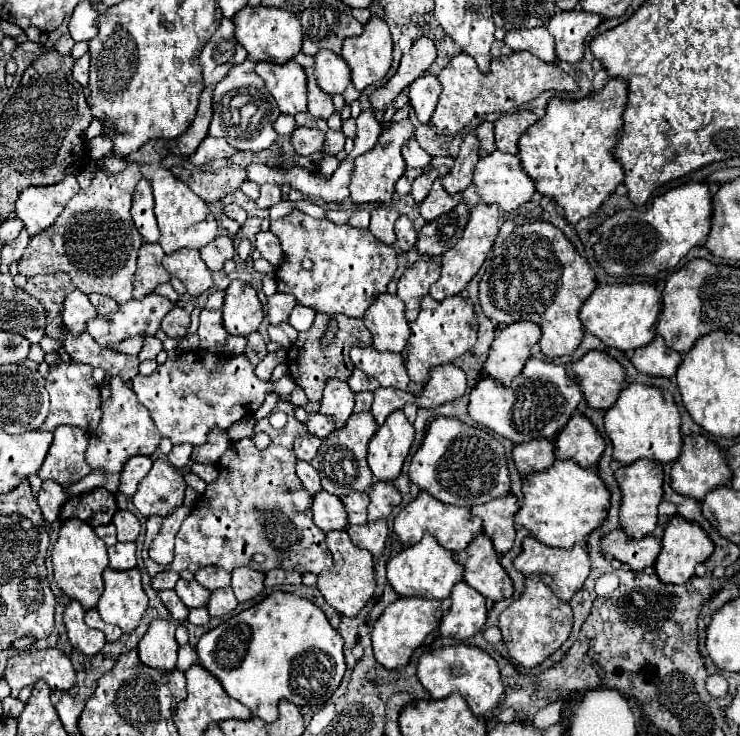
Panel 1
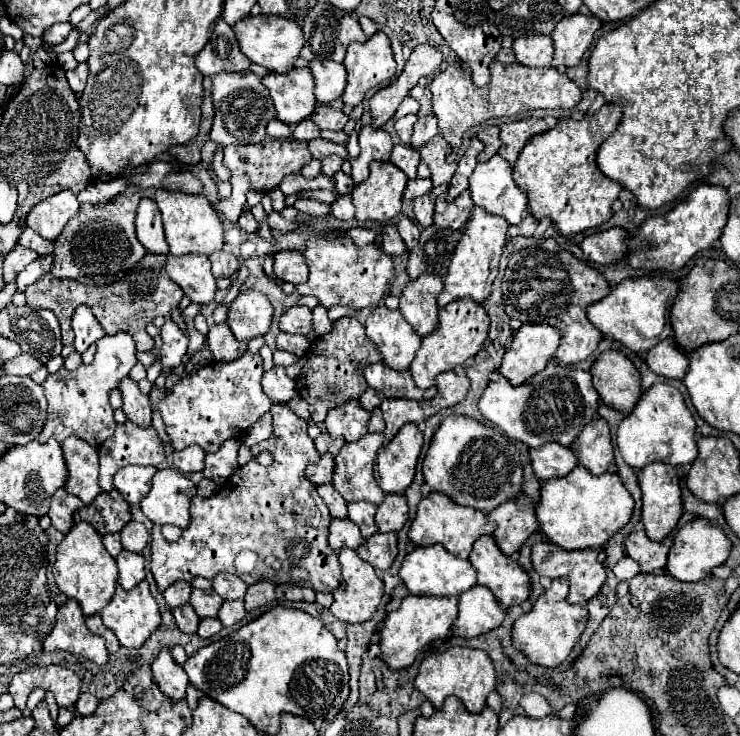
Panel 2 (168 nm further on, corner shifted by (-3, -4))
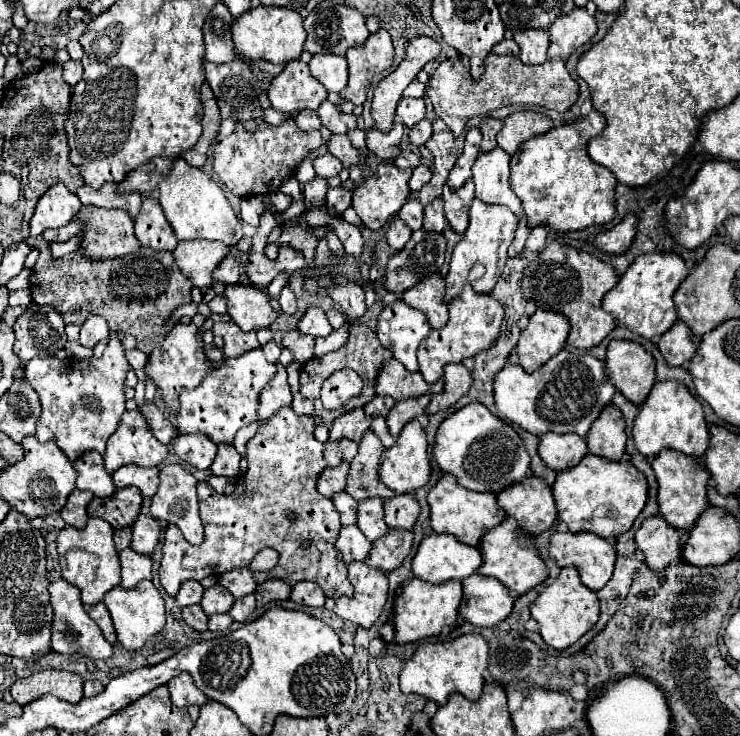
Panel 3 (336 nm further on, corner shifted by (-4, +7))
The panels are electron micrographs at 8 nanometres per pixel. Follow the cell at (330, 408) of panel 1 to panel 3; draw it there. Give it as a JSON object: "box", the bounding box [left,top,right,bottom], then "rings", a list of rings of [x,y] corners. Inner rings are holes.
{"box":[330,408,372,442],"rings":[[[356,408],[354,412],[348,412],[344,416],[340,416],[330,430],[330,440],[332,442],[340,442],[342,438],[348,438],[352,442],[360,442],[364,432],[370,428],[372,418],[368,414],[364,414],[362,408]]]}

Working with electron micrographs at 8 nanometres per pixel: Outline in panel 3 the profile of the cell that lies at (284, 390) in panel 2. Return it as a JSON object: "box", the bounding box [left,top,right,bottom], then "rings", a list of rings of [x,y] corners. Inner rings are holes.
{"box":[258,366,292,424],"rings":[[[278,366],[278,374],[274,376],[274,380],[260,394],[260,402],[258,402],[258,424],[264,424],[280,408],[284,408],[280,404],[286,404],[286,406],[292,404],[292,392],[290,392],[288,382],[286,382],[286,368],[284,366]]]}

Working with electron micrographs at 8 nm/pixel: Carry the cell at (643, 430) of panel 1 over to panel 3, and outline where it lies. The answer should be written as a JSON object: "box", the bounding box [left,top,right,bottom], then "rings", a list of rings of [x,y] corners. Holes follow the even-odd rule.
{"box":[632,380,708,458],"rings":[[[676,380],[654,384],[646,404],[640,408],[640,414],[636,416],[632,434],[638,452],[646,458],[658,456],[662,448],[678,450],[686,456],[700,458],[708,448],[708,424],[704,420],[702,404],[688,392],[688,388],[682,382]]]}

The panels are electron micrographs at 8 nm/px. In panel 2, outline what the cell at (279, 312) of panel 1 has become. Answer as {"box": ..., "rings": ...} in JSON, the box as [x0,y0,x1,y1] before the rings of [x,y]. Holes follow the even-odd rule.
{"box":[279,305,315,339],"rings":[[[301,305],[289,307],[281,315],[279,329],[285,331],[285,333],[301,333],[301,335],[305,335],[309,339],[315,339],[313,331],[311,331],[311,311],[307,307],[301,307]],[[295,327],[303,327],[303,329],[295,329]]]}

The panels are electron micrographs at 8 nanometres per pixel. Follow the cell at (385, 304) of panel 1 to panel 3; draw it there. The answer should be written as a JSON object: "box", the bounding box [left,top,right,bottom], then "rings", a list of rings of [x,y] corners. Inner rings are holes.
{"box":[378,300,430,372],"rings":[[[402,300],[386,306],[378,320],[378,340],[384,348],[392,350],[410,372],[418,372],[416,350],[428,336],[430,324],[426,316],[414,308],[408,308]]]}

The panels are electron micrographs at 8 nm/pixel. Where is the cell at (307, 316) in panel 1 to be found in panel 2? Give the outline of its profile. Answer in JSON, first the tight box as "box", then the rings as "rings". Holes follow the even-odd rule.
{"box":[311,305,331,335],"rings":[[[317,305],[311,313],[313,313],[313,331],[317,335],[323,335],[325,331],[331,331],[331,321],[327,319],[327,309],[325,307]]]}

